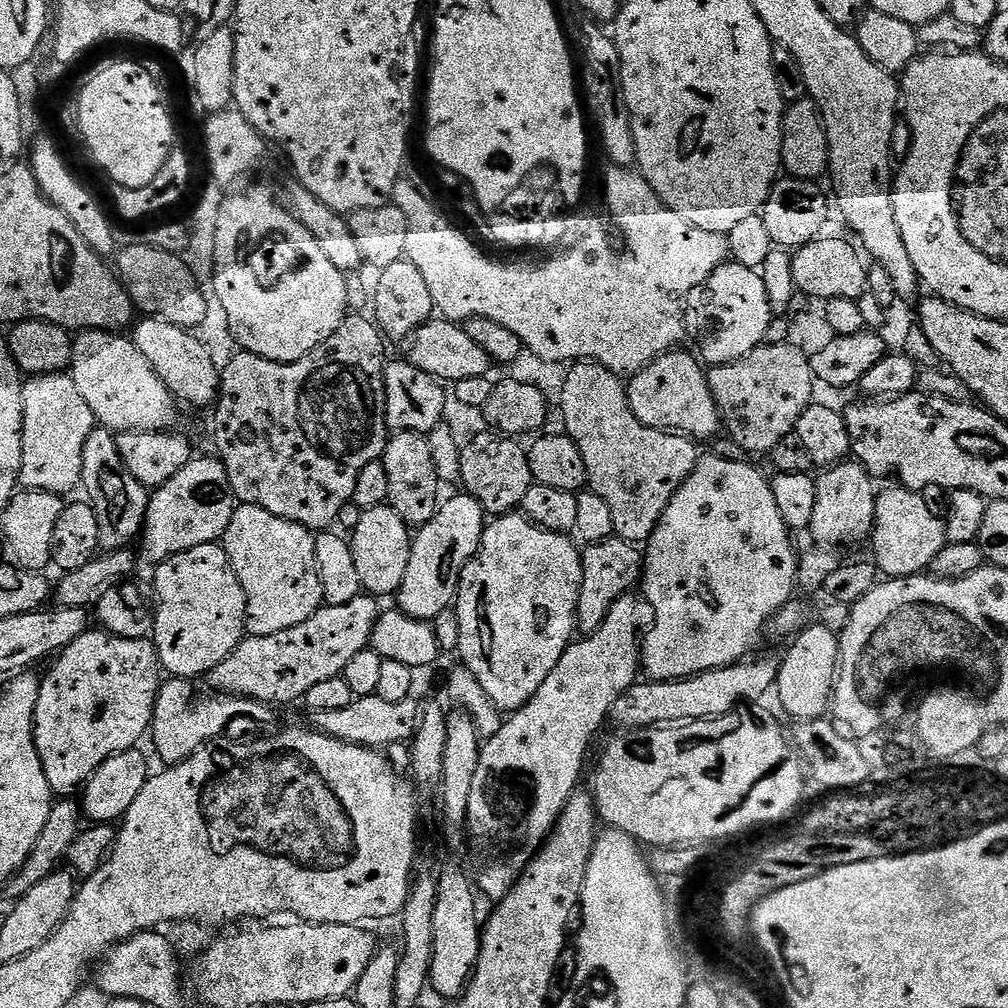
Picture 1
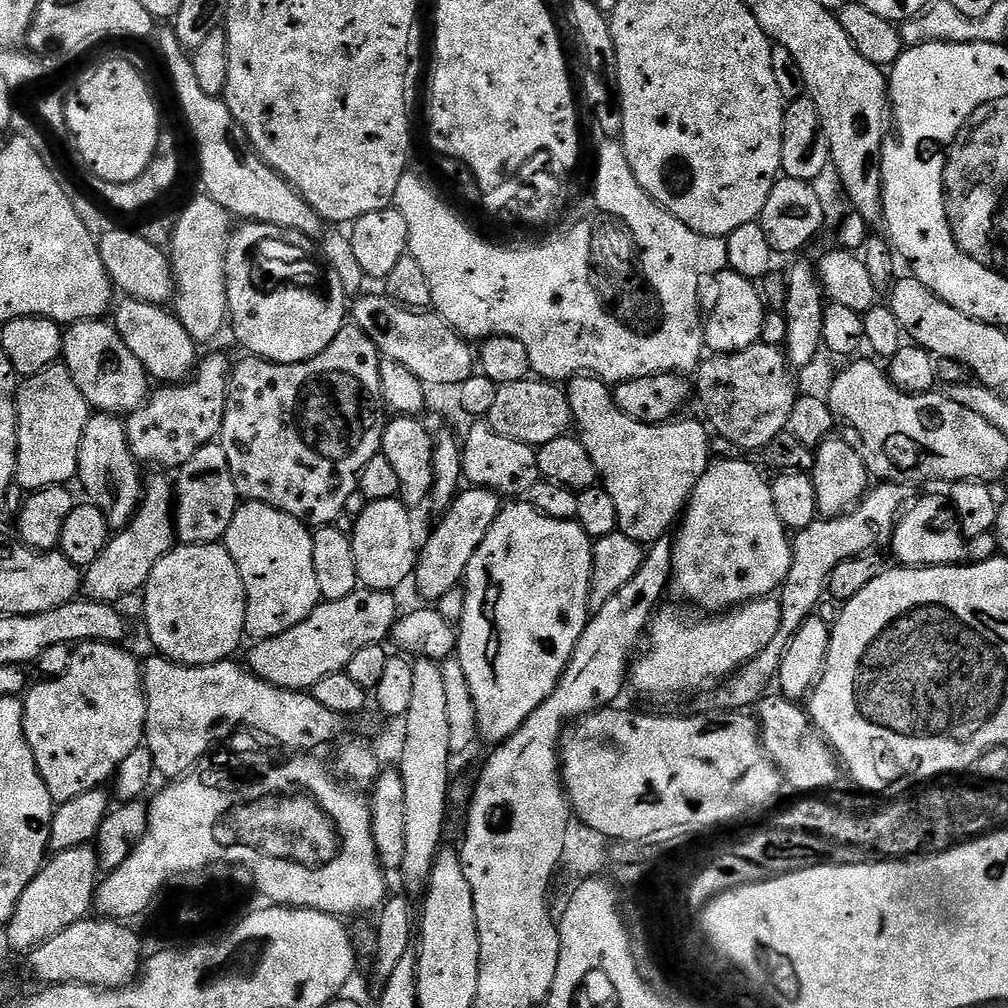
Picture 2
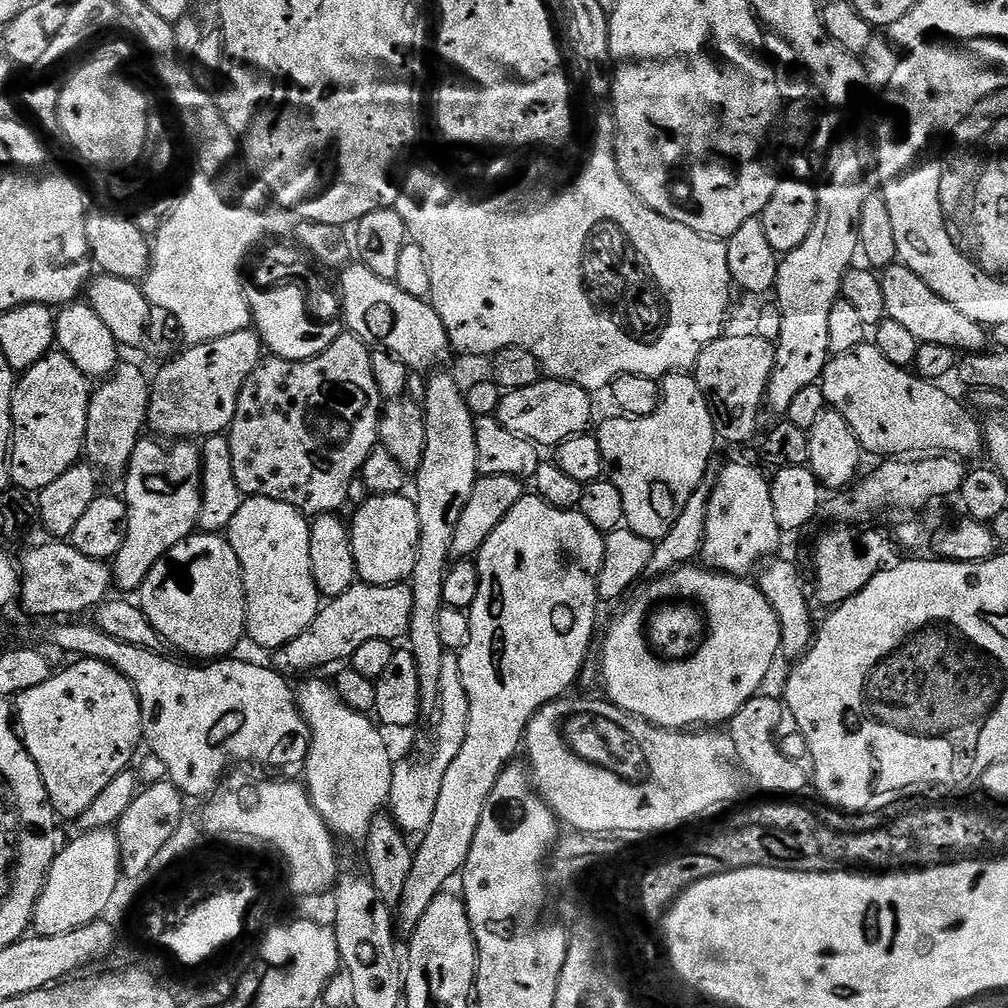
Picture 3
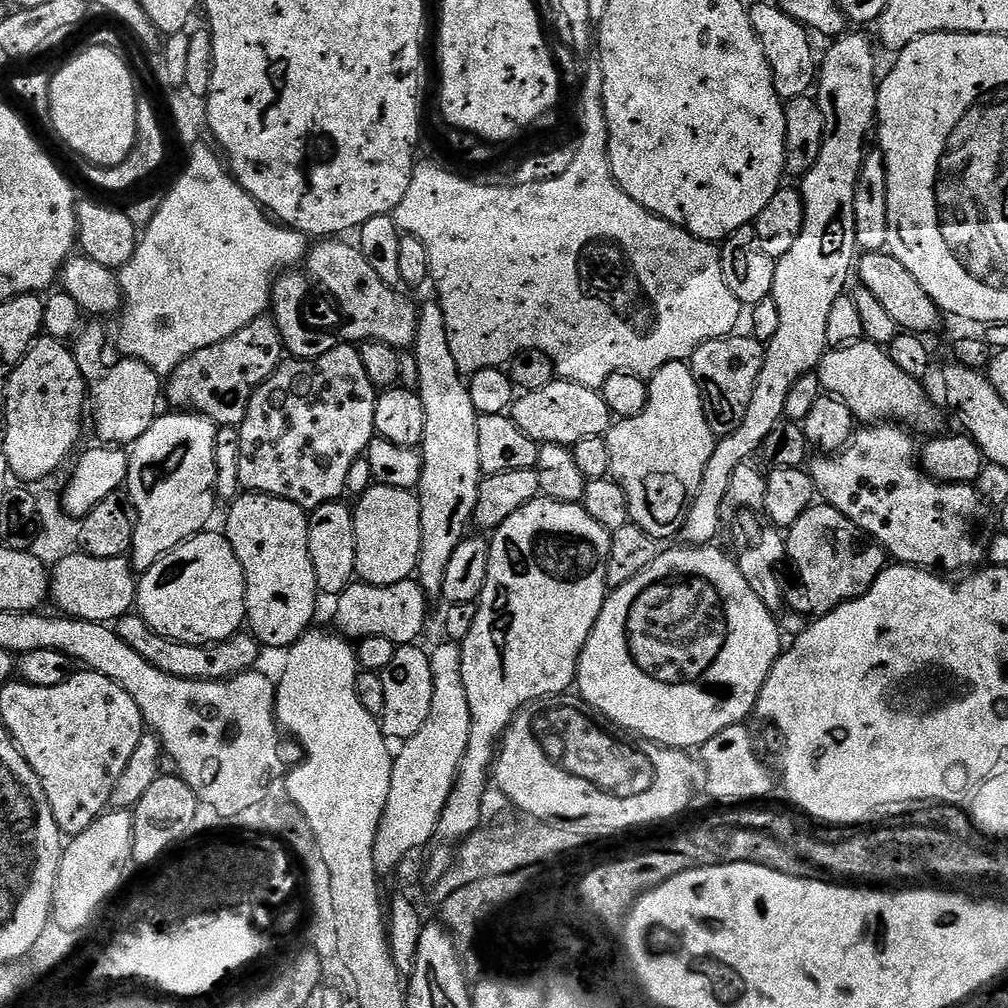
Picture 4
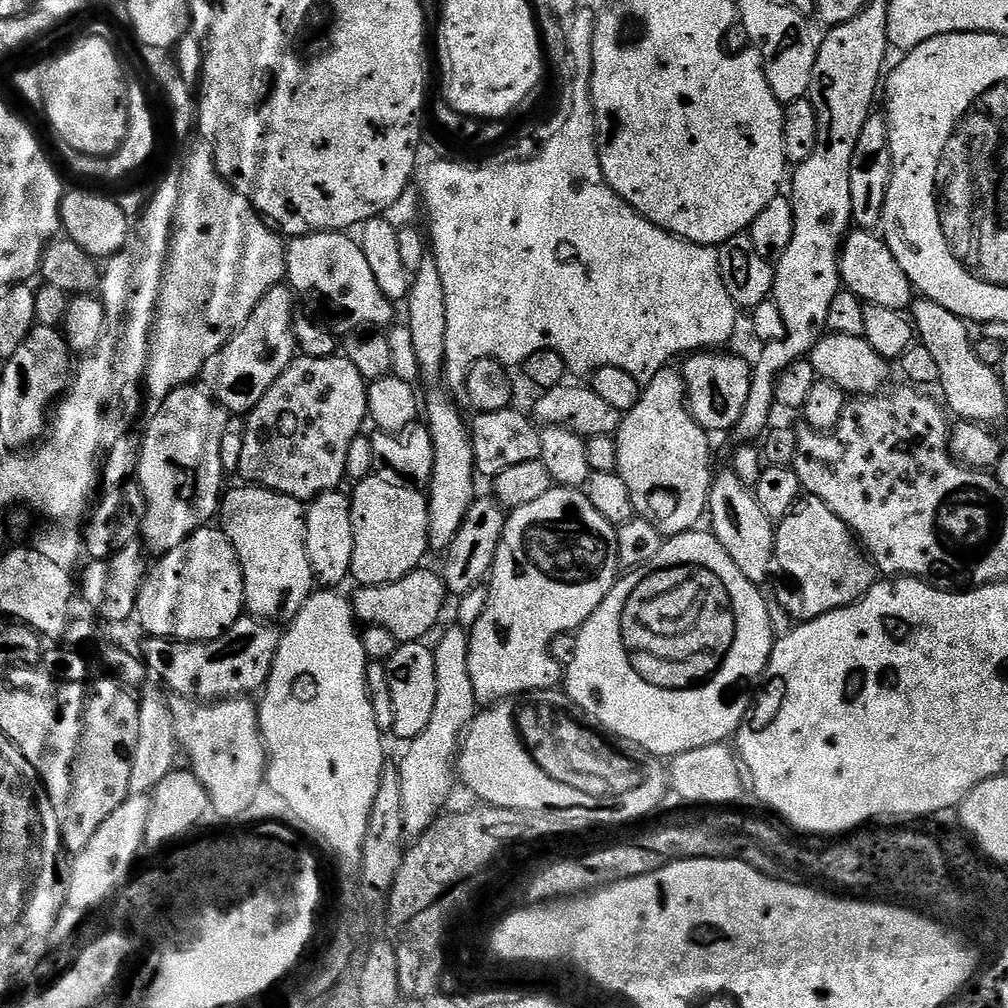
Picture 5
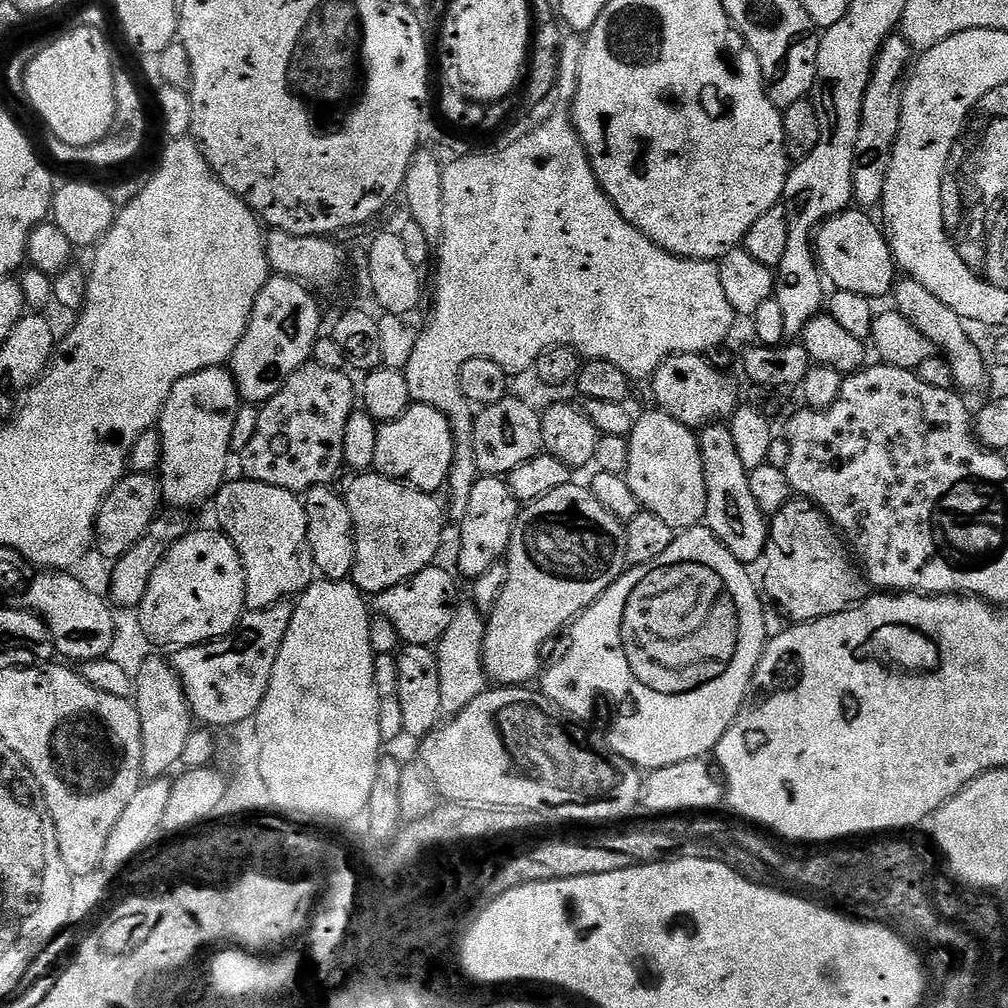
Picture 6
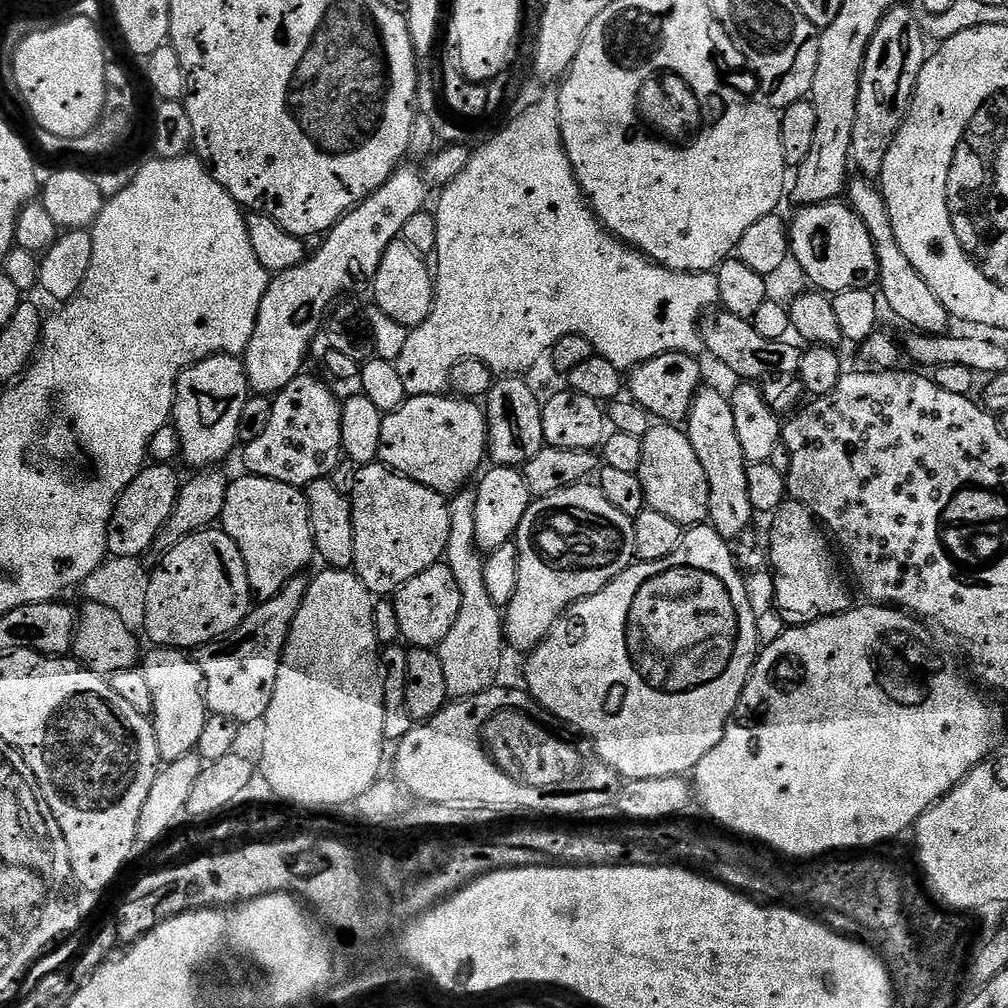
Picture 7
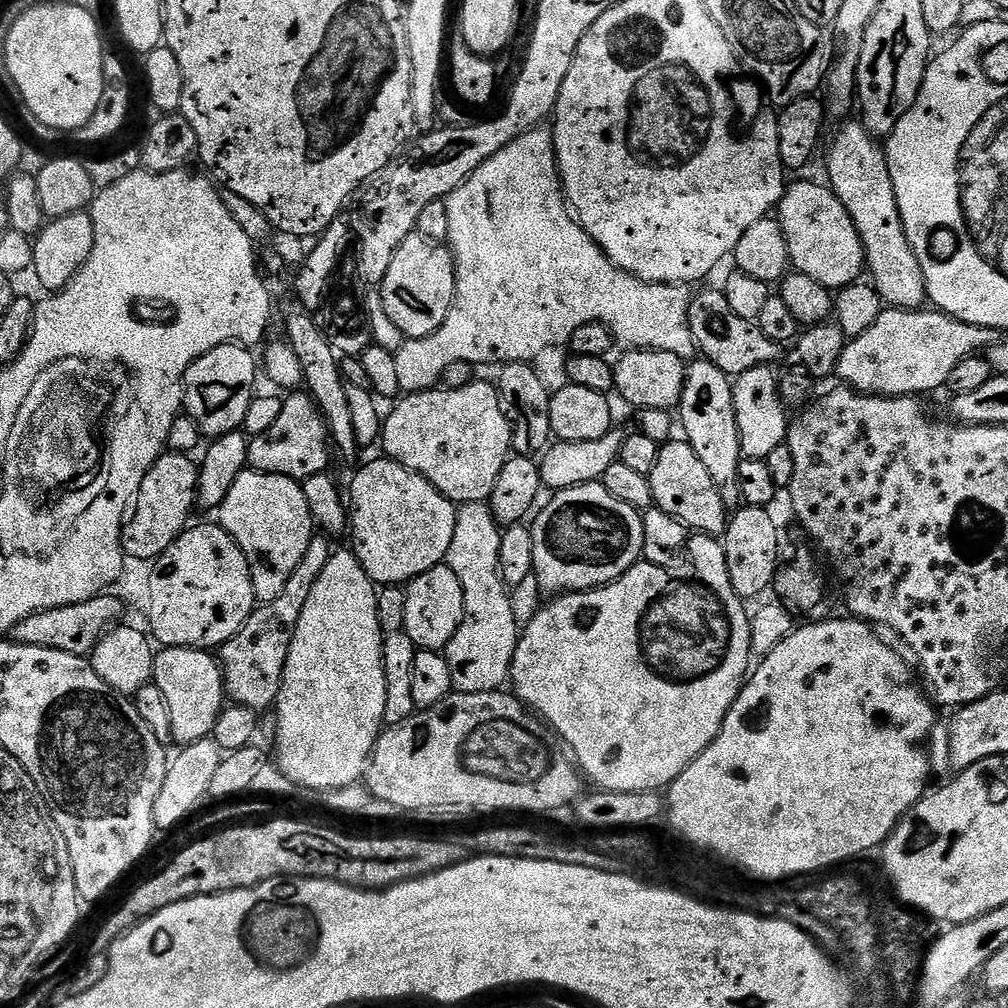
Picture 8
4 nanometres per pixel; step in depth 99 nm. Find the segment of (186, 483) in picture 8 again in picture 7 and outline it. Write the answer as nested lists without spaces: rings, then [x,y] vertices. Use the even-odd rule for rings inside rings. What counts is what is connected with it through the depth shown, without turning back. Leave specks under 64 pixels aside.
[[[149,463],[126,486],[126,490],[116,500],[112,517],[108,523],[108,556],[122,558],[140,558],[143,552],[151,549],[158,538],[162,526],[174,510],[174,502],[180,493],[181,477],[176,477],[172,464]]]

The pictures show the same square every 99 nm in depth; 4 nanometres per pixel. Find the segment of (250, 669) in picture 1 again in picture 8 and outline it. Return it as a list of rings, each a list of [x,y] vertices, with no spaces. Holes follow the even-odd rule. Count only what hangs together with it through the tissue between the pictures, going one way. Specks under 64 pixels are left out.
[[[447,563],[426,570],[426,574],[418,574],[418,578],[408,581],[404,588],[406,594],[406,622],[403,632],[414,642],[417,649],[425,652],[440,652],[447,648],[450,638],[462,626],[466,598],[462,598],[462,582],[450,570]]]

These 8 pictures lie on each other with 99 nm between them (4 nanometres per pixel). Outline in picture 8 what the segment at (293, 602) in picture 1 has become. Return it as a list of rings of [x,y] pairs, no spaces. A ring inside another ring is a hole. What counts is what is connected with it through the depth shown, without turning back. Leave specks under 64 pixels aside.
[[[245,470],[230,486],[230,494],[221,502],[218,509],[218,523],[225,528],[238,542],[242,554],[246,554],[246,562],[250,566],[250,578],[254,586],[254,594],[260,604],[274,602],[286,590],[286,582],[290,582],[290,574],[298,570],[298,562],[306,554],[306,546],[310,546],[314,535],[314,521],[310,506],[306,506],[306,494],[297,481],[265,472]]]

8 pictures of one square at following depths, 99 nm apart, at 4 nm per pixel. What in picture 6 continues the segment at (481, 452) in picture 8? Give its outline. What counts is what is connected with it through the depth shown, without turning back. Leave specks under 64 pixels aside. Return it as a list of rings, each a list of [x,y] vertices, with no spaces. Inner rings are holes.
[[[413,403],[398,418],[385,420],[379,425],[372,468],[380,476],[397,480],[400,484],[407,484],[420,492],[436,494],[439,493],[439,488],[443,489],[447,485],[455,449],[456,439],[453,438],[452,427],[444,415],[429,404]]]

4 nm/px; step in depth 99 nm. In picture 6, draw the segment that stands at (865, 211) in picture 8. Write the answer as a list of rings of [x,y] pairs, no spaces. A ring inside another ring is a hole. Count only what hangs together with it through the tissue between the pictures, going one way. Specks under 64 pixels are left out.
[[[897,279],[895,296],[895,311],[900,312],[902,318],[906,318],[914,326],[918,326],[918,330],[922,330],[922,334],[926,334],[926,338],[932,340],[933,345],[948,361],[956,379],[955,387],[965,393],[978,391],[988,380],[988,368],[984,365],[984,356],[980,353],[979,346],[972,341],[972,336],[968,333],[969,325],[966,321],[958,314],[954,314],[954,310],[950,310],[946,302],[938,302],[938,298],[934,298],[934,294],[930,294],[930,290],[926,290],[926,286],[922,286],[922,282],[917,280]]]

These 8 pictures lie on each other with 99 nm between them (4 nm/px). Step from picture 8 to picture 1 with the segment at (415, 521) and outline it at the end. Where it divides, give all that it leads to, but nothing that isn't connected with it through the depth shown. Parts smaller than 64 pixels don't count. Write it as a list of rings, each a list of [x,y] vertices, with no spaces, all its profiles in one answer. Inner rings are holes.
[[[388,504],[363,509],[358,526],[350,532],[350,543],[360,587],[367,595],[385,598],[391,592],[399,593],[402,578],[406,578],[406,566],[410,566],[413,539],[410,525]]]

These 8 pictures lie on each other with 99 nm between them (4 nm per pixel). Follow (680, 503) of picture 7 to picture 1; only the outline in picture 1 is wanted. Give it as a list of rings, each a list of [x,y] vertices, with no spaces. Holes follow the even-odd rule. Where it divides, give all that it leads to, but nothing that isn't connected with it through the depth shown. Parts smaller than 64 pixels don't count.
[[[576,362],[568,370],[560,392],[563,431],[582,450],[588,488],[610,505],[616,536],[643,545],[654,534],[676,491],[690,478],[698,459],[697,441],[638,422],[628,405],[625,381],[609,368]]]

